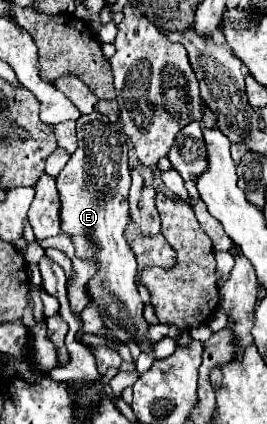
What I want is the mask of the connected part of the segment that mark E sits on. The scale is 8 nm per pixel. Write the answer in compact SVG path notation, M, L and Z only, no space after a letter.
M95 112L95 114L85 114L77 120L77 138L79 138L79 148L75 154L69 158L65 168L57 176L57 186L59 186L59 198L61 198L61 222L63 222L63 232L75 234L75 246L87 254L91 246L99 246L99 260L101 260L101 270L95 274L95 278L87 284L87 294L95 304L99 304L101 318L109 330L111 336L119 338L121 342L137 342L141 352L151 352L153 344L147 340L149 334L149 322L143 316L145 302L141 300L137 286L135 286L135 272L137 272L137 262L135 256L125 240L125 228L129 224L129 186L131 186L131 174L127 166L127 144L125 144L125 134L109 124L107 116Z

